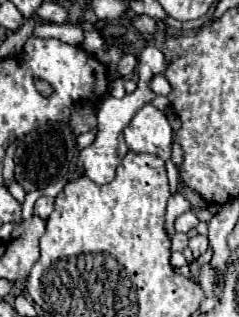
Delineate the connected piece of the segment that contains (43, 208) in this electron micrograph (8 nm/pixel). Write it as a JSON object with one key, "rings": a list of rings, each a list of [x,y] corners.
{"rings":[[[41,196],[41,198],[35,202],[35,214],[41,216],[43,220],[47,220],[47,216],[53,212],[53,202],[55,202],[55,198],[51,198],[51,196]]]}

